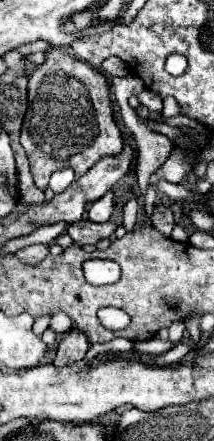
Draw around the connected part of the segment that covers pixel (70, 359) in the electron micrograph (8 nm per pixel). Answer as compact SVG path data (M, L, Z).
M72 328L70 332L62 334L60 338L62 340L60 340L58 348L56 348L54 366L64 368L64 366L70 366L70 364L84 362L84 356L86 356L86 352L90 348L90 342L86 340L86 336L78 328Z

